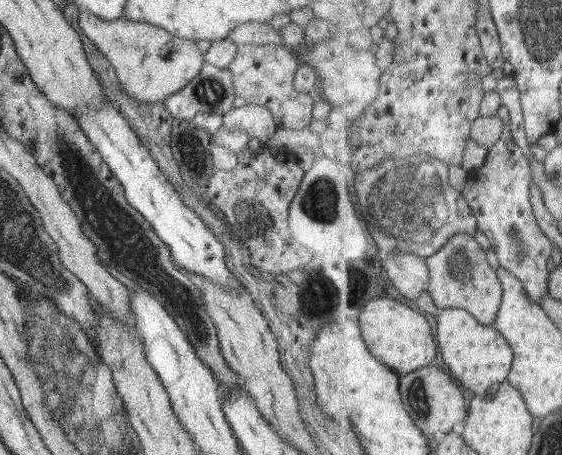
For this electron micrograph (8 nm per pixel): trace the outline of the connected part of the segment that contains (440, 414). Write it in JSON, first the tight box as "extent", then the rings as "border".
{"extent":[402,366,470,434],"border":[[[428,366],[418,372],[412,372],[402,382],[404,402],[406,408],[412,413],[414,420],[422,426],[426,434],[438,434],[438,432],[452,432],[458,422],[466,420],[470,416],[468,398],[464,390],[454,382],[454,376],[438,366]]]}

